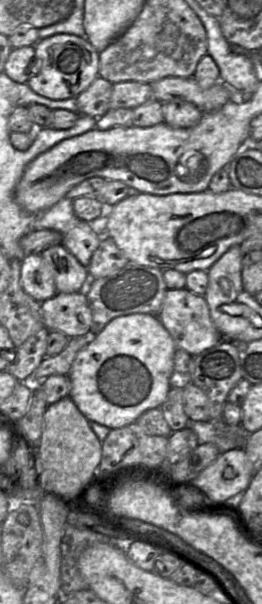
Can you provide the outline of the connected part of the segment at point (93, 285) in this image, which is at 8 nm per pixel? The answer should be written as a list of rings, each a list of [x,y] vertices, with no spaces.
[[[129,263],[116,275],[105,278],[90,279],[84,290],[89,307],[92,311],[90,333],[98,335],[114,318],[135,313],[153,314],[158,316],[161,310],[167,286],[163,270]]]

